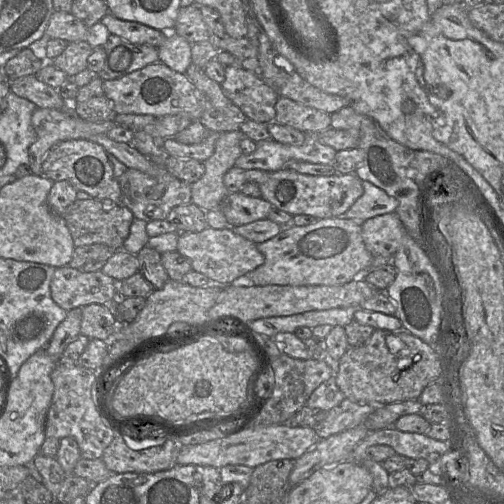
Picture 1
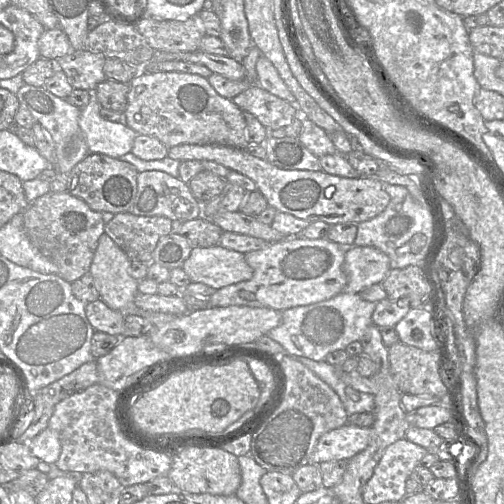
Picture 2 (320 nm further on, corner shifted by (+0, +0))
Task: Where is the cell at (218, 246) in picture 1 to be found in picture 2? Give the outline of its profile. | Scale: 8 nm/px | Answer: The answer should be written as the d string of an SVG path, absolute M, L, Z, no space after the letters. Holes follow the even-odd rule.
M219 244L207 248L193 247L182 269L190 281L206 284L215 290L253 277L253 269L246 262L244 253L224 248Z

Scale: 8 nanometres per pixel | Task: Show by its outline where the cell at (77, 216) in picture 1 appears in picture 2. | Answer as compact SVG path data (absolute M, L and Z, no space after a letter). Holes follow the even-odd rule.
M131 212L114 214L104 233L131 261L149 264L158 240L171 233L172 220L161 216L138 216Z

